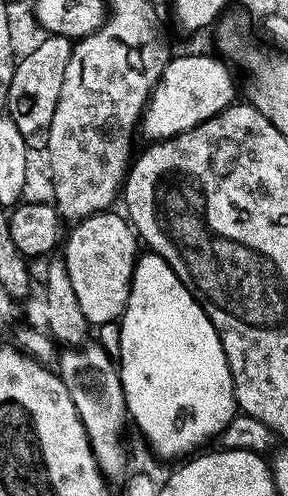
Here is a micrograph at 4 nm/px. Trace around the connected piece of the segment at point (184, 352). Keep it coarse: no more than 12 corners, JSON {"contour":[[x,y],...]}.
{"contour":[[163,256],[134,264],[125,408],[181,460],[235,416],[223,344]]}

